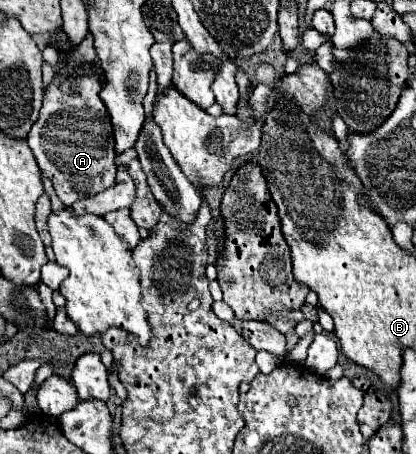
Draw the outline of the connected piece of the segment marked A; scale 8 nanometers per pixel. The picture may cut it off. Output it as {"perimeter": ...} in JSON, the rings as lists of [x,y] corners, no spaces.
{"perimeter":[[[58,72],[44,92],[40,116],[28,134],[28,146],[40,170],[52,180],[56,196],[64,206],[110,188],[116,180],[112,124],[104,102],[100,102],[100,78],[96,74],[68,76]]]}

